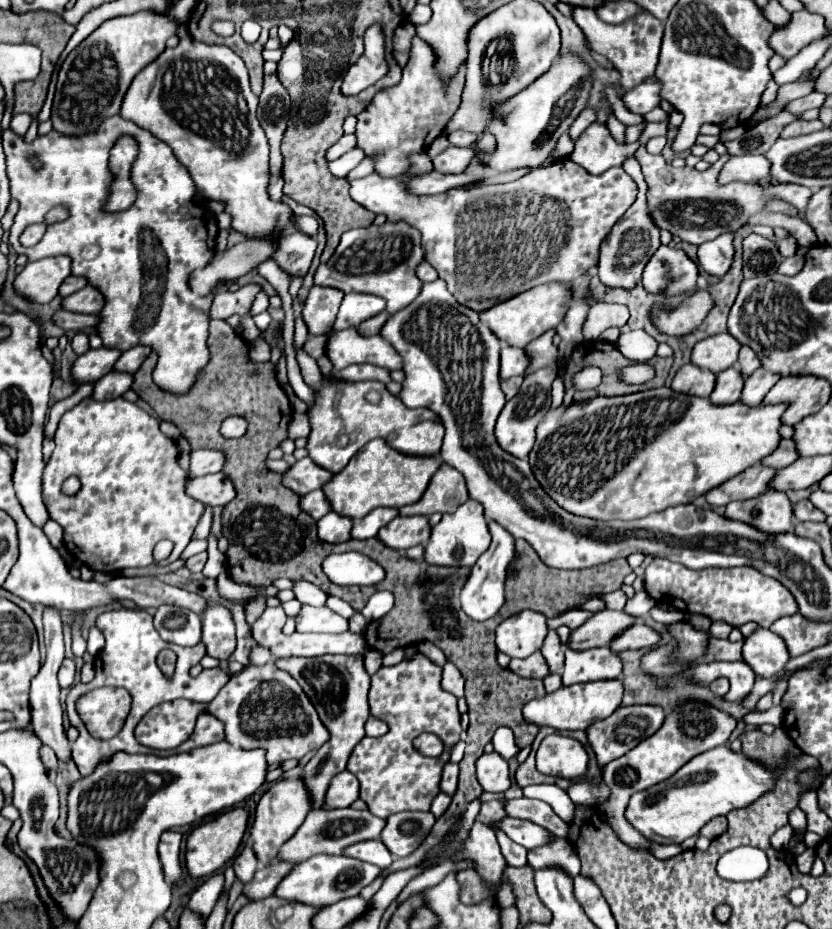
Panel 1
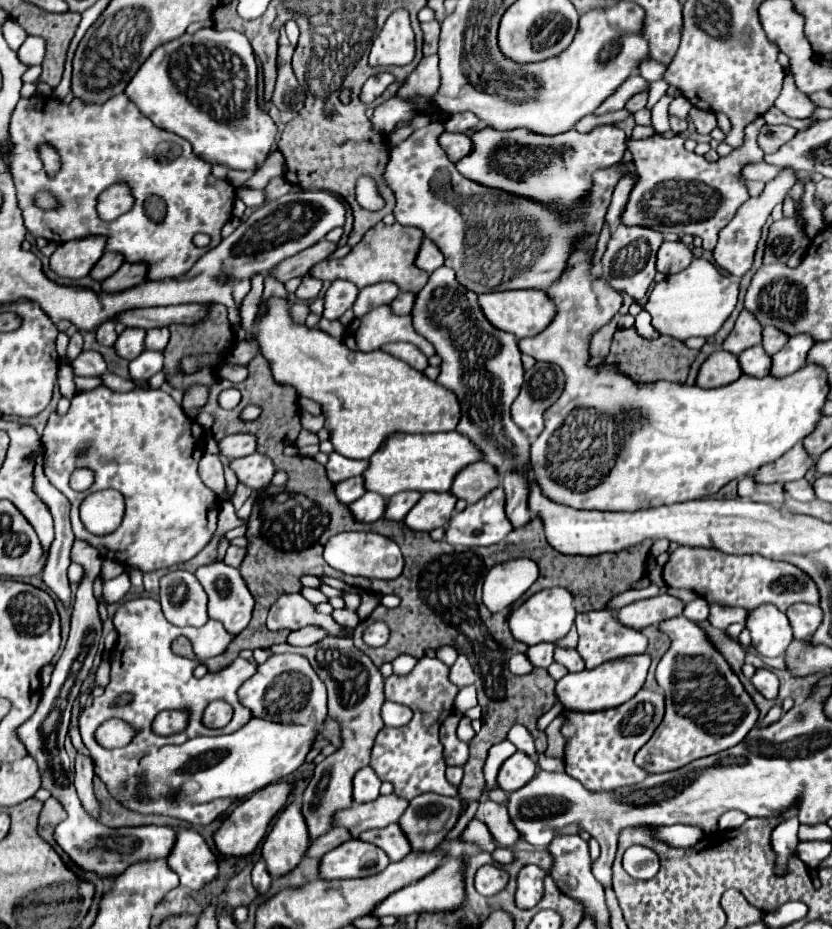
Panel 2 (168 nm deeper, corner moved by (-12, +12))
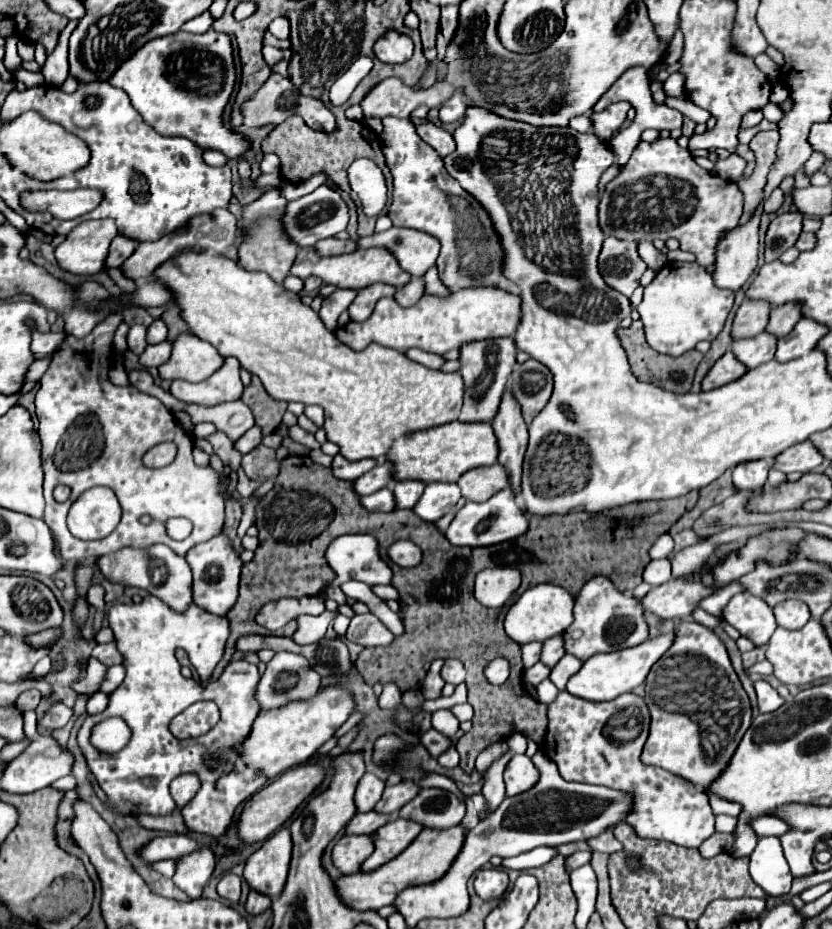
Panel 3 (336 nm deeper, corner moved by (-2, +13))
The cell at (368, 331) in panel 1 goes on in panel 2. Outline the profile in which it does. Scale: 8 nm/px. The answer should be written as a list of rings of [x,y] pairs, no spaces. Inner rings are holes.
[[[402,292],[396,296],[396,300],[390,306],[396,314],[410,314],[414,308],[414,300],[416,300],[414,292]]]

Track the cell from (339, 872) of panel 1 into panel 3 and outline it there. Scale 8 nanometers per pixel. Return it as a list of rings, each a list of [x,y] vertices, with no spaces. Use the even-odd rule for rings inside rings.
[[[344,835],[332,849],[332,863],[342,875],[358,873],[372,851],[374,843],[370,835]]]

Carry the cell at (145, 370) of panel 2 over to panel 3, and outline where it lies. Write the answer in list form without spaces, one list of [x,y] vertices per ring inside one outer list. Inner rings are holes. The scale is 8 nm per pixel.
[[[162,341],[158,345],[148,345],[144,349],[144,353],[140,355],[140,365],[144,369],[158,367],[158,365],[162,365],[170,357],[170,351],[172,351],[172,343],[168,343],[168,341]]]

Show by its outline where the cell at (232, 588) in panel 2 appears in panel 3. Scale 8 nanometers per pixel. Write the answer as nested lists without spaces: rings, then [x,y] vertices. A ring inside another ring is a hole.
[[[218,535],[190,549],[186,555],[186,561],[194,573],[194,603],[200,609],[210,611],[212,615],[226,617],[230,607],[234,607],[238,599],[238,577],[240,577],[240,567],[242,567],[238,553],[230,547],[224,535]]]

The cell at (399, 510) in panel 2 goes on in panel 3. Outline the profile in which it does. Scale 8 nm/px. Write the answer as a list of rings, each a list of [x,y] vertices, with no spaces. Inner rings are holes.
[[[398,481],[392,489],[394,493],[394,501],[396,501],[396,509],[410,509],[416,505],[416,501],[420,499],[422,491],[424,491],[424,483],[420,481]]]

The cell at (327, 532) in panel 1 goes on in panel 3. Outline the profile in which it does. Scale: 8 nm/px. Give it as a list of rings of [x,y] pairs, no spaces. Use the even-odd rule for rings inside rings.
[[[380,489],[374,495],[366,495],[360,499],[362,507],[366,507],[366,511],[380,511],[380,513],[388,513],[394,509],[394,495],[392,489]]]

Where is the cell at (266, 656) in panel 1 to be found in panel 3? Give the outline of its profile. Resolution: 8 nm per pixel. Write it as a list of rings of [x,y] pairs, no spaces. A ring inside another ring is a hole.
[[[324,611],[322,615],[318,617],[312,617],[312,615],[300,615],[296,621],[298,621],[298,629],[296,633],[292,635],[292,641],[298,643],[298,645],[310,645],[310,643],[316,643],[324,637],[328,625],[332,623],[332,619],[336,617],[336,611],[330,613],[330,611]]]

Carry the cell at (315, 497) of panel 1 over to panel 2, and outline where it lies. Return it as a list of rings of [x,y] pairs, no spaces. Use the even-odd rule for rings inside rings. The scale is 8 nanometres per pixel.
[[[354,476],[354,478],[344,480],[342,484],[336,484],[336,496],[338,496],[338,500],[344,500],[346,504],[358,500],[364,494],[366,494],[366,488],[364,488],[362,476]]]

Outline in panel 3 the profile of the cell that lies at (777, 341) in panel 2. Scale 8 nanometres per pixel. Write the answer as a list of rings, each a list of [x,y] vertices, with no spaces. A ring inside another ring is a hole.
[[[786,303],[782,307],[772,307],[770,311],[770,325],[766,325],[766,331],[774,337],[786,337],[794,323],[800,319],[800,309],[796,303]]]

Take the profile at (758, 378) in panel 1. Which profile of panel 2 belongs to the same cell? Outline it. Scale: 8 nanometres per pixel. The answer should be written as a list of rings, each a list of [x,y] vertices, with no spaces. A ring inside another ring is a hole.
[[[798,334],[798,336],[792,336],[788,340],[788,344],[772,356],[774,364],[772,364],[772,374],[774,376],[786,376],[786,374],[792,374],[796,372],[798,368],[802,368],[806,364],[806,356],[808,356],[808,350],[814,346],[814,338],[808,336],[808,334]]]

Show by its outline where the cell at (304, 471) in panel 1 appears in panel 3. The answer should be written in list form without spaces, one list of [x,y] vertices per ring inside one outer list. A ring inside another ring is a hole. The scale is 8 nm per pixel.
[[[334,455],[334,461],[330,465],[332,475],[338,479],[346,479],[346,481],[354,481],[356,477],[364,475],[366,471],[370,471],[372,467],[376,467],[378,461],[376,459],[362,459],[362,461],[348,461],[342,455]]]

